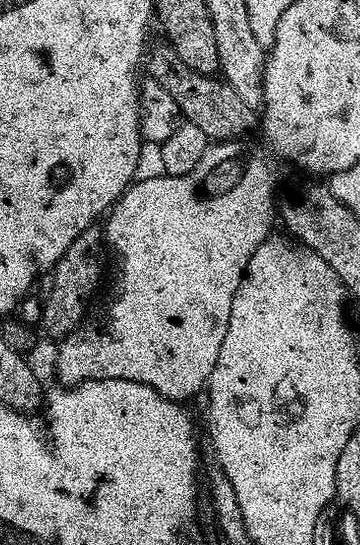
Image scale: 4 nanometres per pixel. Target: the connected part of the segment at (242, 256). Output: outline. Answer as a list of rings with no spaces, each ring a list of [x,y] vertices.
[[[220,140],[215,144],[209,145],[208,150],[202,156],[202,160],[198,160],[198,164],[188,174],[182,176],[170,176],[165,174],[161,178],[155,178],[154,180],[142,180],[141,182],[133,181],[132,185],[124,191],[123,196],[118,199],[115,206],[108,211],[106,215],[106,221],[102,226],[102,234],[108,242],[112,245],[114,253],[120,257],[120,287],[116,290],[116,299],[108,306],[108,315],[105,318],[100,318],[97,322],[91,322],[91,320],[85,321],[83,324],[76,327],[72,333],[67,334],[65,338],[59,343],[60,351],[56,354],[56,374],[61,378],[65,387],[76,386],[79,382],[83,382],[89,378],[121,378],[122,380],[130,380],[131,382],[141,382],[147,386],[154,387],[163,398],[168,399],[169,402],[178,402],[181,404],[187,403],[187,398],[192,398],[196,393],[203,391],[208,384],[208,377],[214,372],[214,364],[218,364],[218,352],[222,349],[222,340],[226,336],[226,324],[230,324],[230,308],[234,304],[234,296],[238,292],[238,284],[242,284],[244,279],[244,273],[246,268],[250,264],[250,256],[254,256],[254,252],[259,248],[263,242],[269,241],[270,235],[268,234],[272,230],[272,221],[275,223],[278,218],[278,193],[276,194],[276,178],[272,175],[272,170],[268,167],[268,162],[264,158],[259,158],[254,151],[248,150],[248,146],[244,143],[244,140]]]

